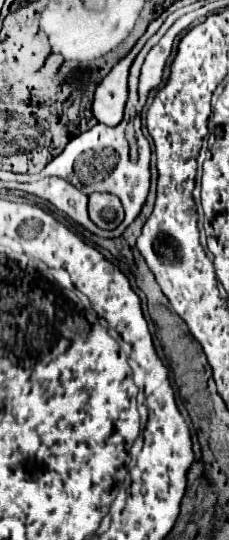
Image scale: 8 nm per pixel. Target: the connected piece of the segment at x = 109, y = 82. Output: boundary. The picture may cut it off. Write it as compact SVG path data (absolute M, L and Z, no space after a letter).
M160 16L156 22L150 24L148 32L138 40L138 44L120 62L116 62L116 66L108 72L108 76L98 84L96 94L94 94L94 104L92 104L92 114L96 116L98 122L116 126L124 118L124 108L128 102L130 66L132 66L136 54L142 50L144 42L162 26L162 18L164 16Z

